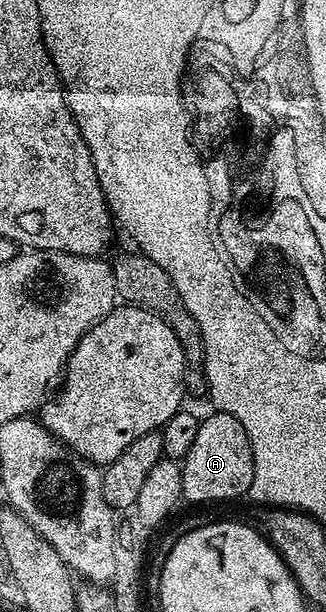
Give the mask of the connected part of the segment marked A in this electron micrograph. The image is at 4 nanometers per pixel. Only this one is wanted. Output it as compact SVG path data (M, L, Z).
M212 410L211 415L203 415L199 421L197 437L189 453L182 459L183 498L191 503L223 503L226 499L235 499L238 495L246 496L253 485L253 449L245 433L245 425L224 411Z

